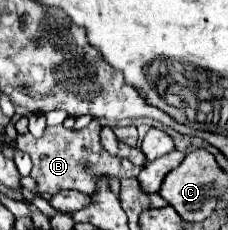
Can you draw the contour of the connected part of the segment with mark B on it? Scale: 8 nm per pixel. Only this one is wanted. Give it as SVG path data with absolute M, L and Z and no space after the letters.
M92 120L86 128L74 132L74 130L66 130L64 126L48 126L46 132L40 138L34 138L30 132L28 134L18 134L16 138L16 146L30 154L32 158L32 172L30 176L36 182L36 190L42 196L52 196L60 190L78 190L82 194L92 194L94 192L94 184L100 176L112 178L118 176L122 178L136 178L140 174L140 166L134 166L130 160L126 158L116 158L110 156L102 144L100 144L100 124L96 120Z

